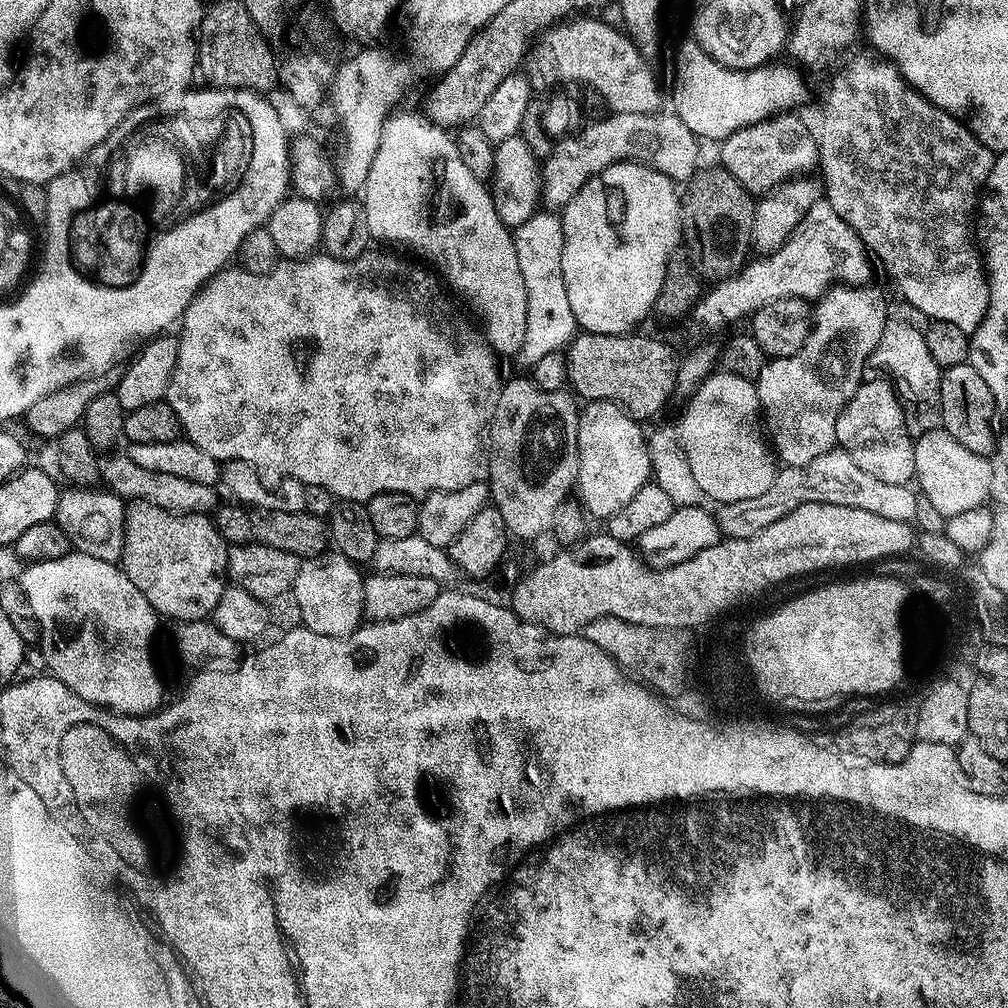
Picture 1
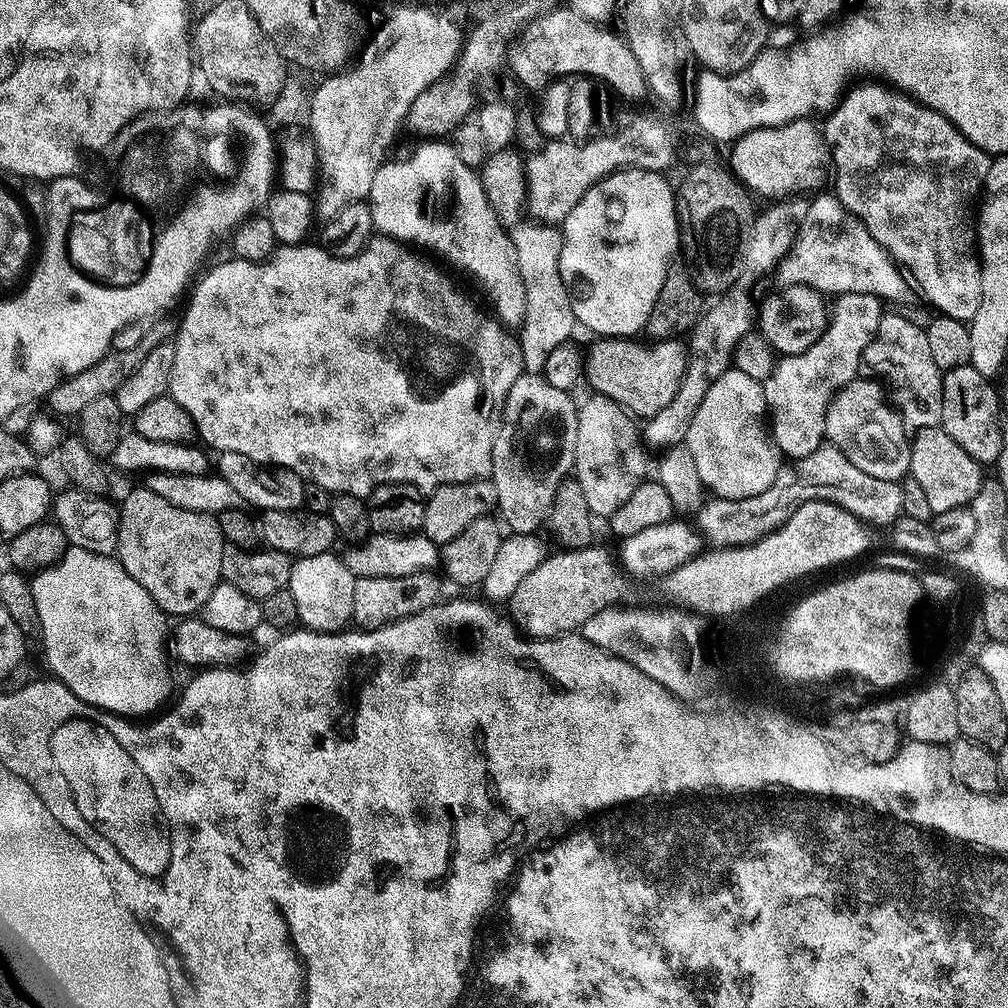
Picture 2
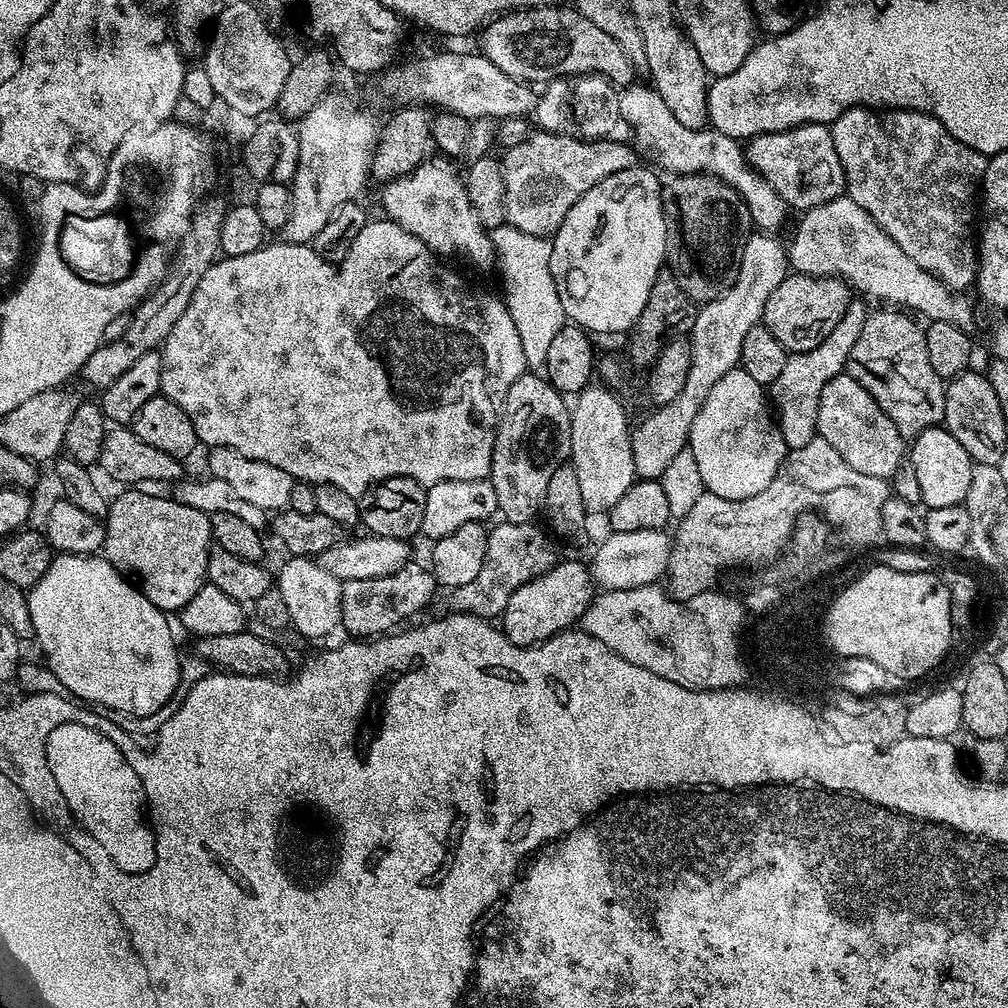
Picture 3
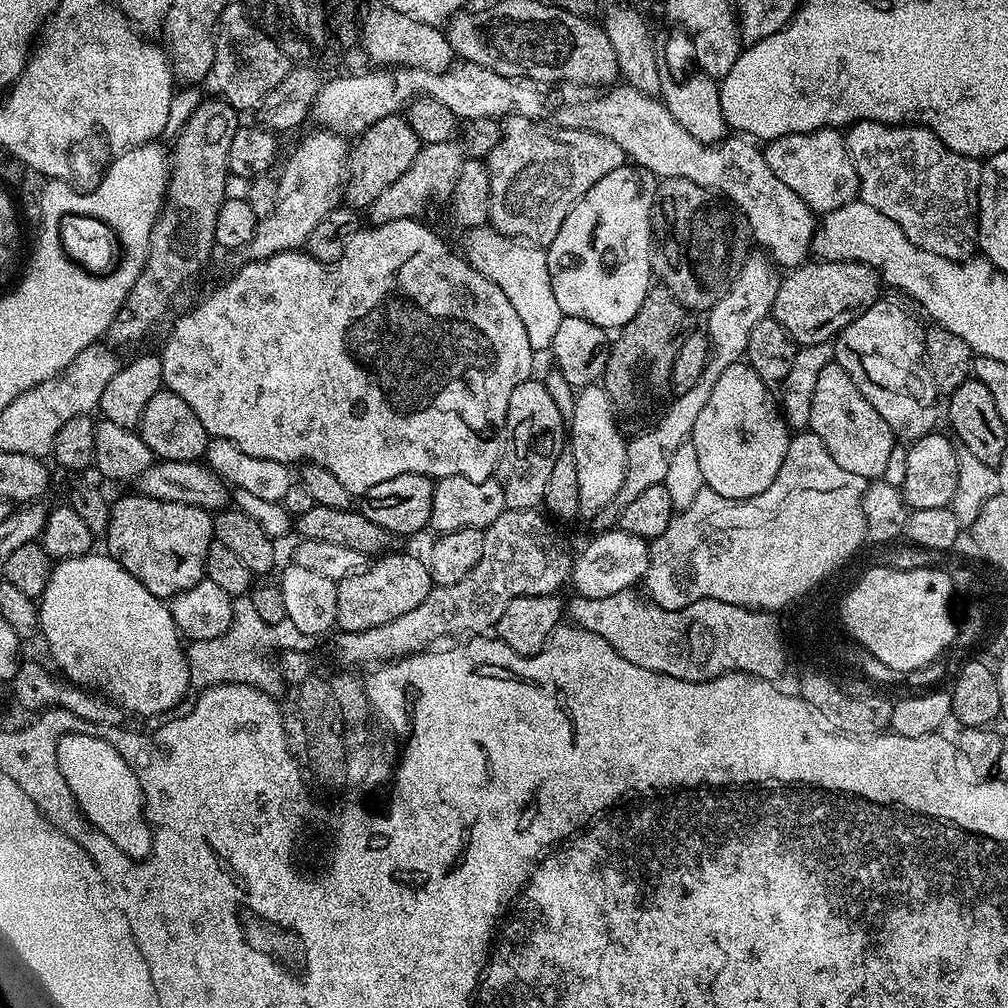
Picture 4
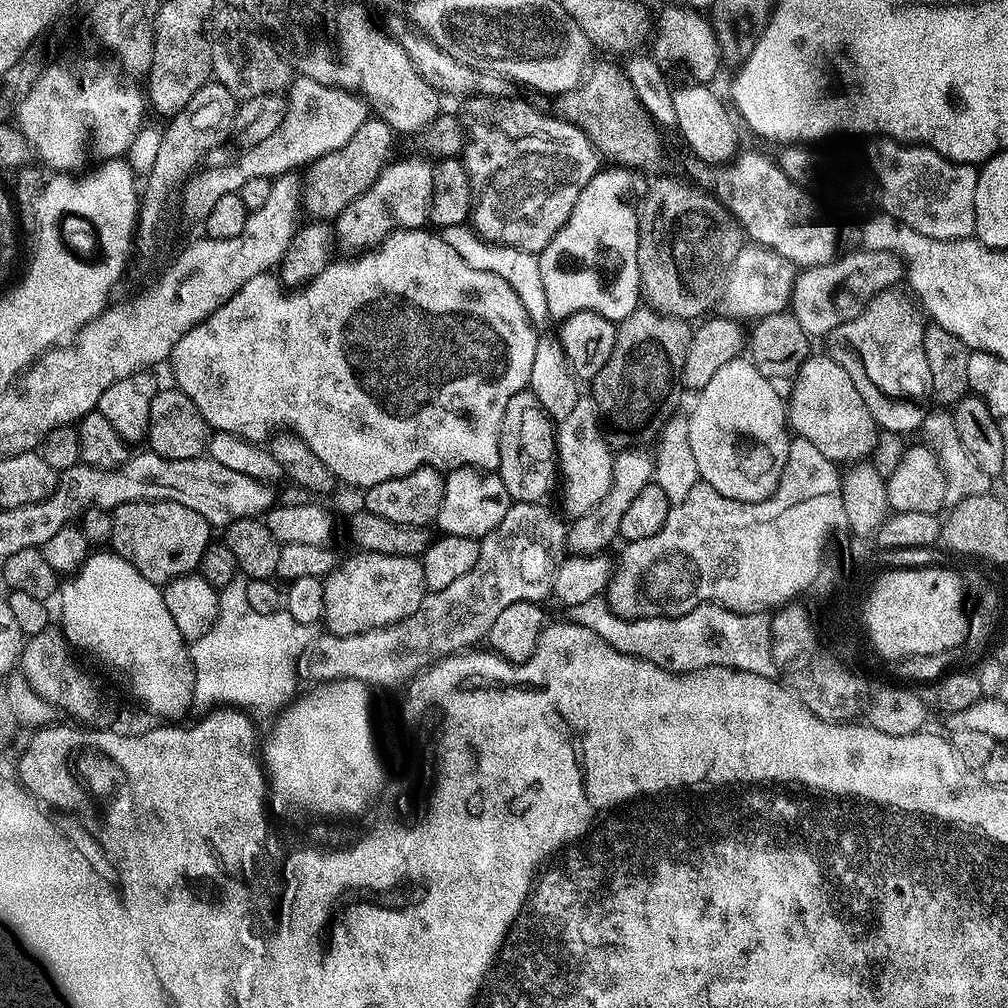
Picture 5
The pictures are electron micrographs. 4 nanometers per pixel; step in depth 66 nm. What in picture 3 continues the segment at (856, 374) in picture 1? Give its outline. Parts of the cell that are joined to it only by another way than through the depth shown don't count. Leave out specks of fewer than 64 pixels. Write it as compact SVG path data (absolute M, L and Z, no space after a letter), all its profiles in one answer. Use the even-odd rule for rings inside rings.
M858 300L851 301L843 318L830 331L829 336L810 351L789 355L782 374L778 374L778 378L772 381L770 404L774 409L774 416L778 421L782 438L787 442L789 449L806 446L806 442L810 442L818 434L816 419L822 386L826 386L830 378L841 375L845 371L850 350L858 334L861 333L867 317L868 309L866 310Z

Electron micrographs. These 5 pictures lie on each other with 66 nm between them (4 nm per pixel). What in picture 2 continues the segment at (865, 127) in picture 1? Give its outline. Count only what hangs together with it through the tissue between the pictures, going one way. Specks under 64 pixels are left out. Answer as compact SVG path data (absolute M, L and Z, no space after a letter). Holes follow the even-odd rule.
M880 82L857 83L845 91L841 101L827 113L823 122L822 131L824 140L831 152L831 171L836 176L836 188L834 194L842 202L842 206L848 212L853 212L859 220L870 230L870 234L886 249L888 255L896 261L897 265L914 281L915 287L924 291L924 296L936 307L935 311L941 316L949 316L955 320L971 322L980 305L980 257L978 255L978 241L976 238L976 221L974 209L978 204L978 197L984 187L984 179L990 170L992 160L987 152L983 152L974 142L967 140L945 116L930 110L924 104L904 93L896 91L891 86L885 86Z

